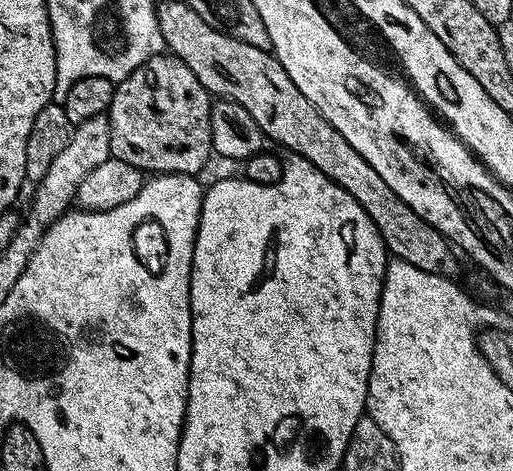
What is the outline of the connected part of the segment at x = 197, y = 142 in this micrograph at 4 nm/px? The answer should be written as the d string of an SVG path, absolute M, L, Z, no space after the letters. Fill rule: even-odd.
M157 54L145 64L135 68L125 80L115 85L113 98L106 104L106 115L110 122L111 159L121 160L139 168L145 174L175 174L196 176L208 159L213 159L210 114L213 97L194 78L194 70L171 54Z

